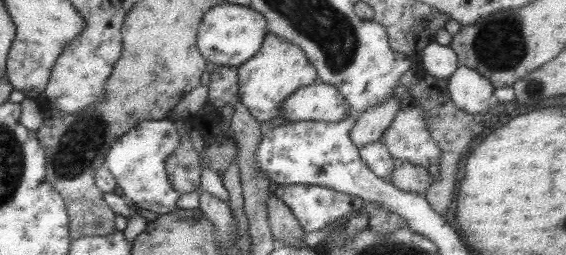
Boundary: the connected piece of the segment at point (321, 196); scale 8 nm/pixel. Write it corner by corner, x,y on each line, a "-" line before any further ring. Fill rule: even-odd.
315,184
281,185
275,194
292,208
305,231
325,229
333,221
357,211
364,204
358,197

